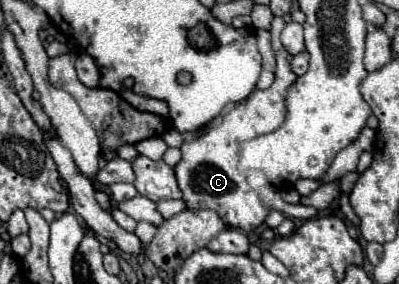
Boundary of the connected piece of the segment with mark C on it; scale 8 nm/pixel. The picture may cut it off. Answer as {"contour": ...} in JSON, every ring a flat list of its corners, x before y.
{"contour":[[273,19,271,43,273,43,273,51,277,57,275,83,265,91,253,91,245,103,237,103,231,111,221,115,217,123,209,125,207,131,203,131,201,137,187,139,181,147,183,157,175,165,175,177,177,177,177,183,179,183,179,189,183,193,183,201,185,201,187,209,213,209,221,215,221,219,227,227,237,227,245,233,261,227,271,209,251,189,251,185,247,183,247,175,239,173,239,169,237,169,239,145,243,141,257,137,257,135,271,133,285,123,287,89,297,79,297,75,289,67,287,51,283,49,283,45,279,41,283,27,285,27,283,19]]}

